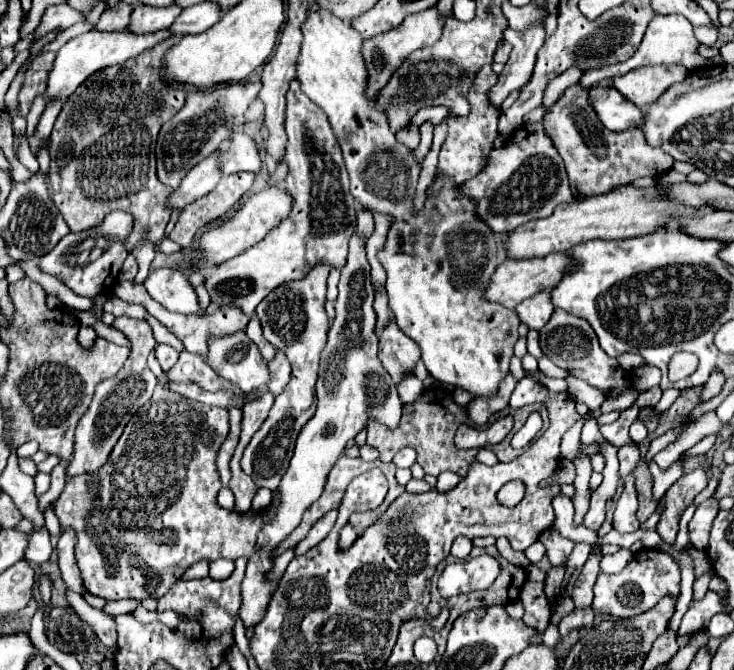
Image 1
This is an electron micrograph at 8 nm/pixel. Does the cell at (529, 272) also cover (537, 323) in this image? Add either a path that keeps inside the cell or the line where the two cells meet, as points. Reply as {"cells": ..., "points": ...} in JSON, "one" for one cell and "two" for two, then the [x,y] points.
{"cells":"two","points":[[513,309],[520,302],[522,302],[522,300],[525,300],[526,298],[531,298],[534,294],[537,294],[538,292],[549,291]]}

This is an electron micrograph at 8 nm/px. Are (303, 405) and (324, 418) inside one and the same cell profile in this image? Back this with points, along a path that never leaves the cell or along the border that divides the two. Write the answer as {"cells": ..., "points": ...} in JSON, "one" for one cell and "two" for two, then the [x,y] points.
{"cells":"two","points":[[280,485],[292,459],[299,433],[316,411],[315,385],[319,372],[320,354],[324,349],[329,330]]}

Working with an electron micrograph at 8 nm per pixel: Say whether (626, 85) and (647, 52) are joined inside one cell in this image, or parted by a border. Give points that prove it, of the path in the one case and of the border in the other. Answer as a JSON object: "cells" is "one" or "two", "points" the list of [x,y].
{"cells":"two","points":[[609,81],[614,76],[626,74],[626,72],[629,72],[630,70],[642,66],[680,65],[684,66],[684,68],[689,71]]}

